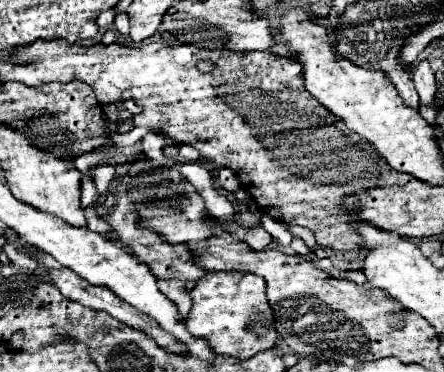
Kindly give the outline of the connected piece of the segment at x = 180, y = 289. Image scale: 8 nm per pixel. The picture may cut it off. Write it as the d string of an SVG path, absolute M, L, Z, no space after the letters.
M158 280L158 288L168 300L172 300L178 306L180 320L184 322L190 308L192 308L192 298L190 298L190 292L186 288L186 282L182 282L182 280L164 280L164 282Z

